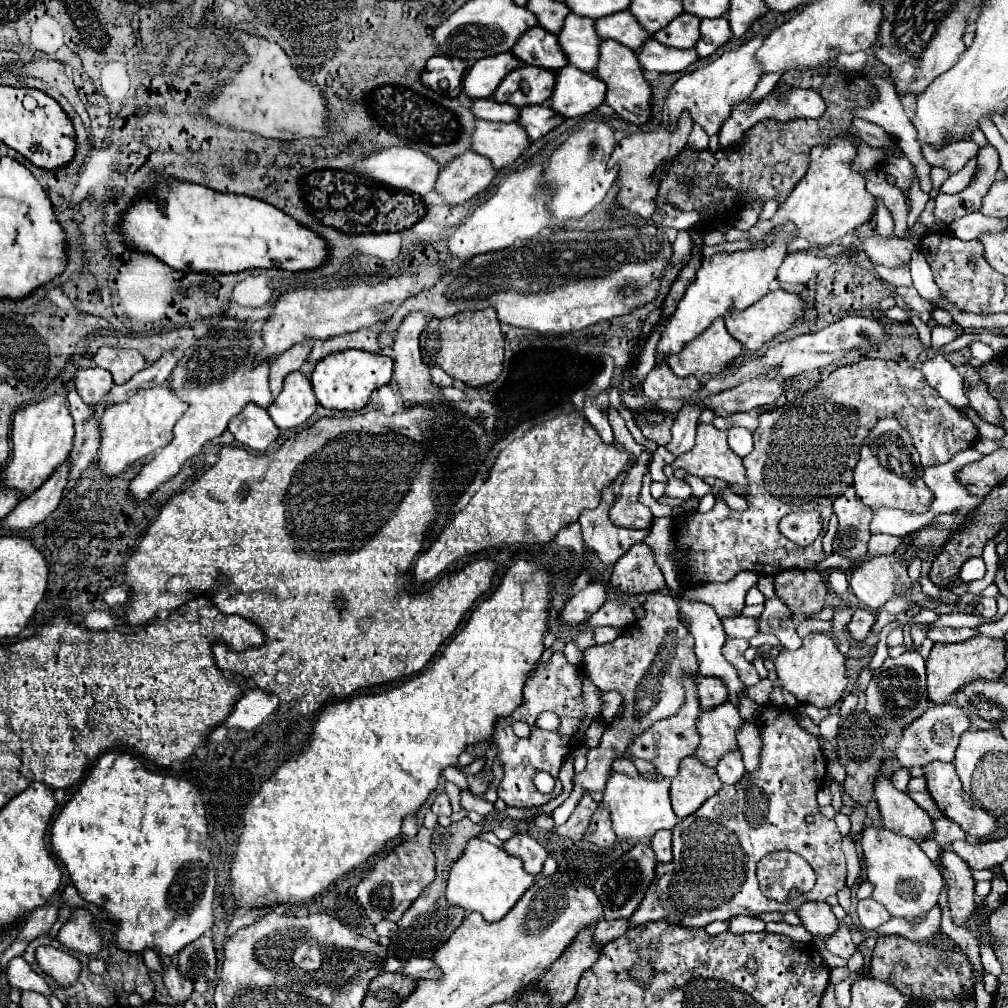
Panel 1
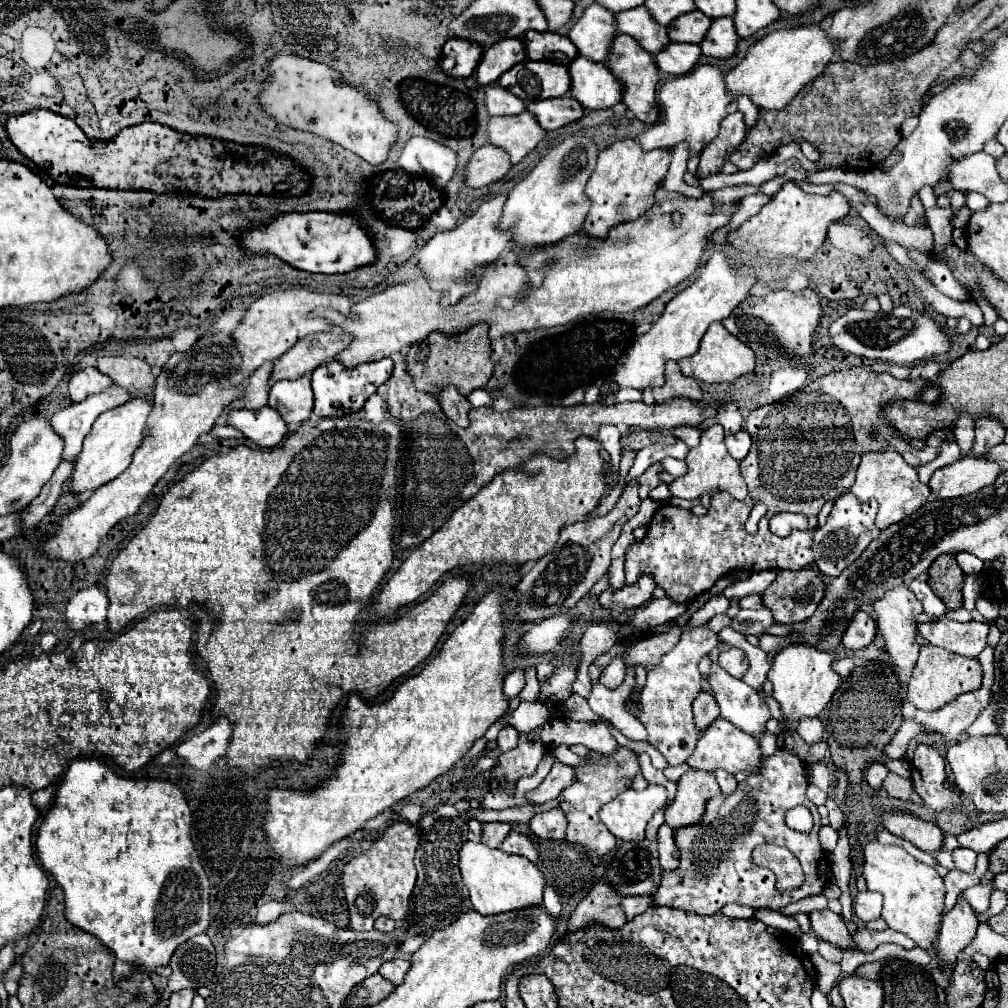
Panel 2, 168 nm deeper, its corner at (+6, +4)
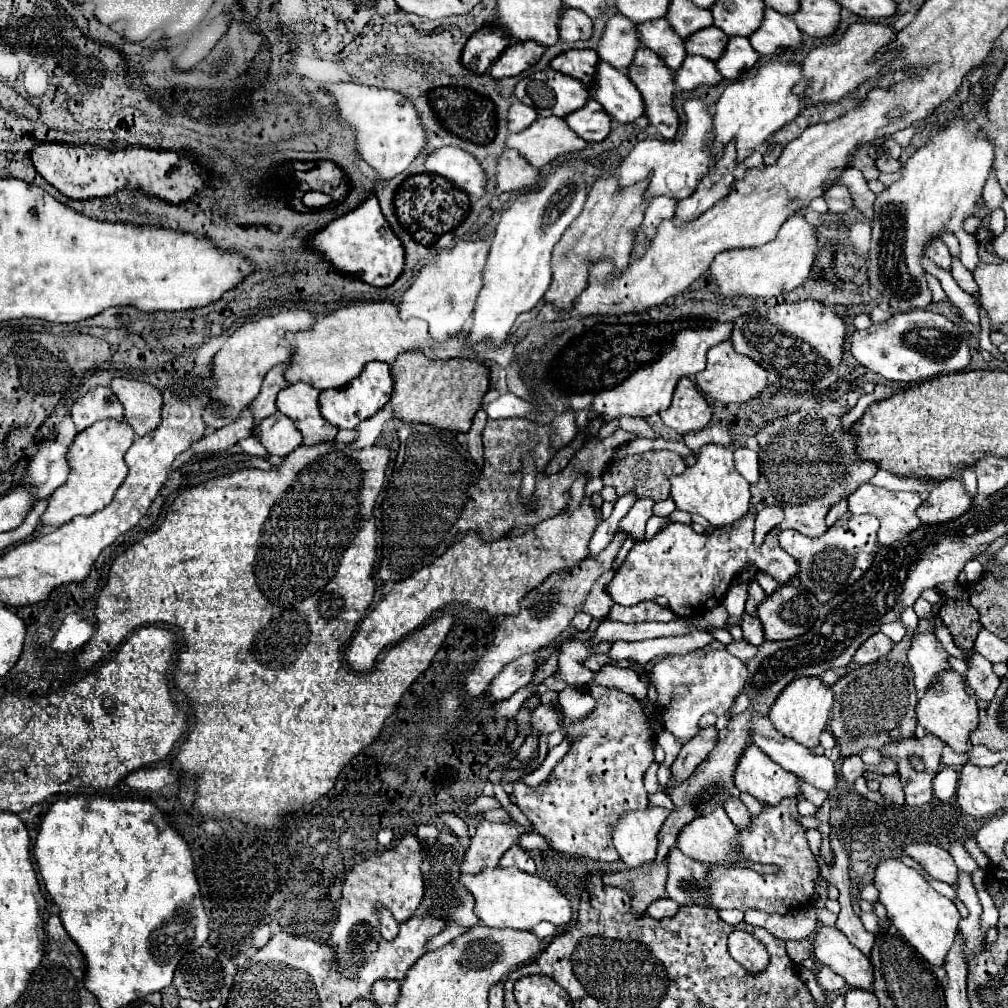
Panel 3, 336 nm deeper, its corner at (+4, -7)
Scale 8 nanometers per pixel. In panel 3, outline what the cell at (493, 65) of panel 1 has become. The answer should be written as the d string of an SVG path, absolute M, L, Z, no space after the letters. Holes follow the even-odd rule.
M512 43L492 63L490 75L494 79L518 75L518 73L526 71L528 67L532 67L542 57L544 51L546 51L546 47L538 47L538 43Z

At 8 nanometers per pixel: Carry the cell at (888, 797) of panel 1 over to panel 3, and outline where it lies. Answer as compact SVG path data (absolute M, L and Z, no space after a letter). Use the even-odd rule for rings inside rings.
M914 843L906 847L906 855L910 855L916 863L920 863L934 879L956 887L958 883L958 869L952 855L936 845L928 843Z

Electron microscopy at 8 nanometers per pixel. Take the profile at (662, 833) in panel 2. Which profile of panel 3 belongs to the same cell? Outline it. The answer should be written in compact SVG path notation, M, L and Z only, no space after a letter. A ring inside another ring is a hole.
M678 847L668 857L666 895L678 905L708 905L708 867L686 857Z

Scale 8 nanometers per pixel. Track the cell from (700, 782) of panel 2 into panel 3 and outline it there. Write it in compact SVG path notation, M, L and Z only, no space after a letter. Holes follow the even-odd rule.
M718 807L714 813L706 815L706 817L698 817L694 819L692 823L688 823L680 835L678 835L678 849L692 857L694 861L698 863L704 863L704 865L742 865L742 867L750 867L754 871L758 871L758 867L762 867L760 863L750 863L746 859L742 859L740 855L740 849L736 845L736 839L738 839L738 829L734 827L734 823L728 819L726 811L722 807Z

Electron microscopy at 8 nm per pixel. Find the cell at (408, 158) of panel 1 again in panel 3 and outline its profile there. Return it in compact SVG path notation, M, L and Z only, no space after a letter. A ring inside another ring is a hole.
M442 147L428 155L426 171L442 175L464 189L470 197L482 197L486 193L486 173L474 155L460 147Z

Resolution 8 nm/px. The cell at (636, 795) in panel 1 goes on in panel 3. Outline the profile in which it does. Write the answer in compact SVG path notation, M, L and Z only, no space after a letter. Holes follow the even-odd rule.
M648 807L644 811L630 811L618 819L612 839L620 859L630 869L656 859L658 831L662 829L666 815L670 815L670 811L664 807Z

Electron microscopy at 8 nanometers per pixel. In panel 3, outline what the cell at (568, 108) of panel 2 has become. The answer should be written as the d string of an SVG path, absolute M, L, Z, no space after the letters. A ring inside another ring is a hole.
M590 99L582 109L574 111L564 119L570 125L570 129L576 131L588 143L604 141L612 131L610 115L606 115L606 111L602 111L600 103L594 103L594 99Z

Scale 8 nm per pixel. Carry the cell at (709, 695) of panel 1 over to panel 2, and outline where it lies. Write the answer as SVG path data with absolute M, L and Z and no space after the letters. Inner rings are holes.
M704 690L696 696L692 706L694 706L694 724L698 730L704 730L708 724L712 724L720 716L720 710L718 710L714 696Z

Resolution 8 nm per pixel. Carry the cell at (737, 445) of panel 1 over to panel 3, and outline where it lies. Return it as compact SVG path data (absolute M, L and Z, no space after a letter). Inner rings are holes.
M738 447L734 449L734 461L736 461L736 469L738 473L750 481L750 483L758 483L760 477L760 465L758 465L758 453L750 451L746 447Z

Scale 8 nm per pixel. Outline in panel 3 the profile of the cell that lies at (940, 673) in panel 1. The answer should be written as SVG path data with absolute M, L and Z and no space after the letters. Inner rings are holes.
M948 671L938 677L938 681L926 691L926 695L916 705L918 723L932 735L940 737L952 751L966 753L972 749L970 733L978 725L978 707L976 697L970 697L964 691L964 681L956 671Z

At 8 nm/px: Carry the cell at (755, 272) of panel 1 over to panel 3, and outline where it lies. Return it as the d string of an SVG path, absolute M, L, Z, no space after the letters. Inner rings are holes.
M716 323L712 329L692 329L692 331L678 333L676 339L668 347L664 347L660 359L656 359L654 363L632 373L622 385L608 389L608 391L602 391L602 395L598 393L592 401L592 407L590 407L592 415L602 417L602 421L608 423L612 419L620 419L622 415L650 417L658 411L668 409L678 381L682 377L694 377L696 373L700 373L706 367L708 349L730 339L730 333L732 333L730 323Z

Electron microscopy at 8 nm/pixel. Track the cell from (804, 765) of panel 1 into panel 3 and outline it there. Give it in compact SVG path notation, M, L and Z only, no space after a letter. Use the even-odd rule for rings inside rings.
M784 799L780 805L772 807L766 805L760 817L752 819L750 827L740 831L738 845L744 859L750 861L762 861L772 863L780 867L778 877L766 877L752 869L744 867L710 867L710 903L722 911L722 909L758 909L766 913L778 913L786 915L790 911L806 909L812 903L814 893L814 879L818 875L818 863L804 839L804 827L794 821L798 799Z

